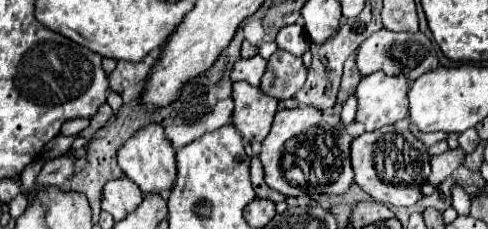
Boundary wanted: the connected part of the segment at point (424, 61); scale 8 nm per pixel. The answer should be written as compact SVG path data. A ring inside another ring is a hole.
M382 28L360 44L356 52L356 66L360 76L368 76L380 70L386 76L406 76L408 80L416 80L418 76L438 68L438 58L436 58L436 50L432 42L422 32L406 34L406 32L390 32Z

